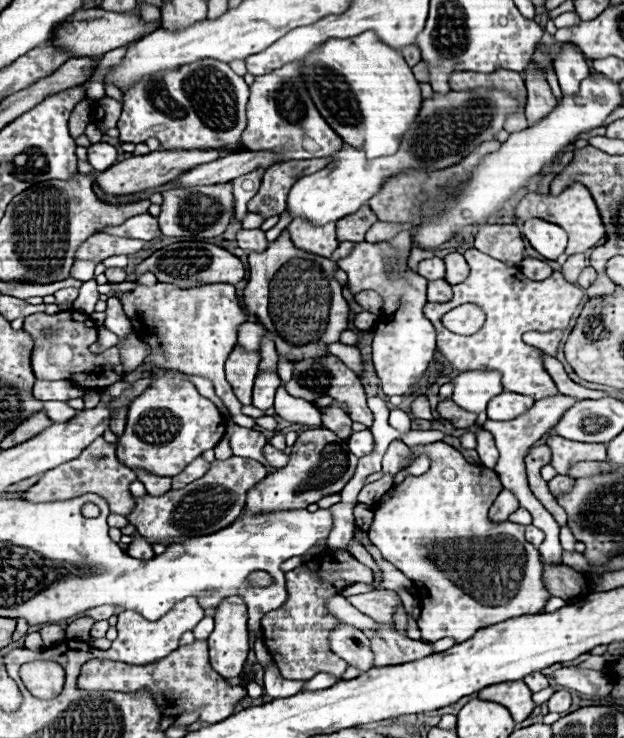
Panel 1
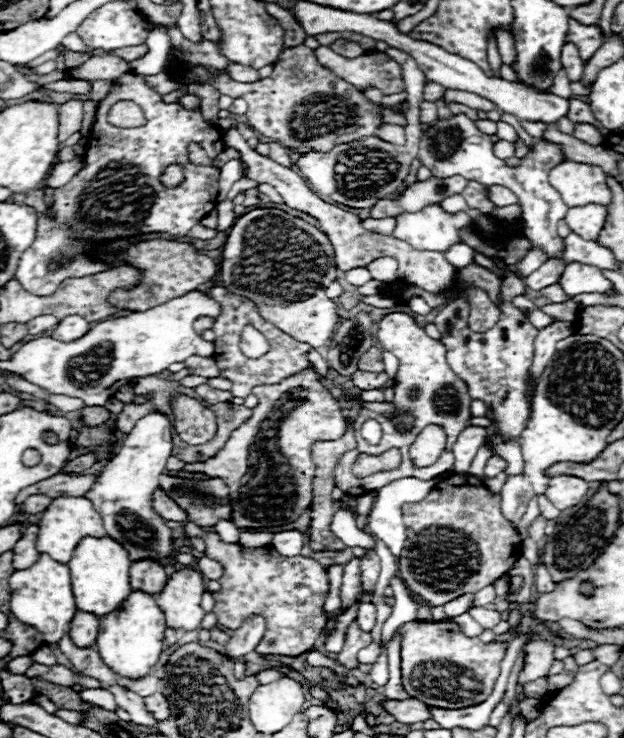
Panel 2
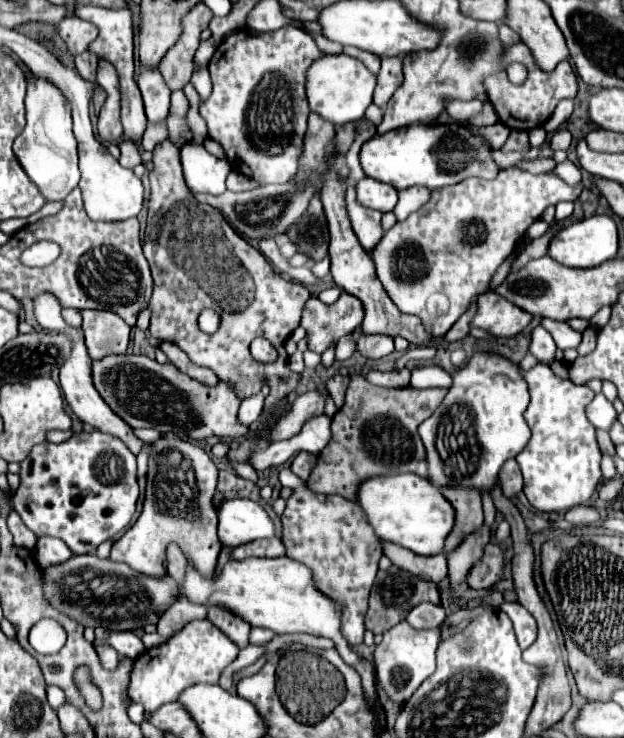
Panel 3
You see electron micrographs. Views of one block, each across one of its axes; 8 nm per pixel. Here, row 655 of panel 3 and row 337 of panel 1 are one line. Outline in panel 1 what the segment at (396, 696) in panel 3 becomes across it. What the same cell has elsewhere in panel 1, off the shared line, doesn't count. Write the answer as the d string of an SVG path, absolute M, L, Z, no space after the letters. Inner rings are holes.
M358 242L354 244L352 252L340 260L336 260L338 268L342 268L348 274L348 288L352 294L358 294L362 290L374 290L384 300L384 316L380 316L376 328L374 328L374 366L382 380L382 390L386 396L404 396L408 388L422 376L428 362L432 360L436 352L436 334L430 320L424 316L424 304L426 304L426 278L414 274L412 270L406 272L402 278L398 274L396 264L396 252L388 242L370 244L370 242ZM384 256L392 262L392 276L386 274Z

